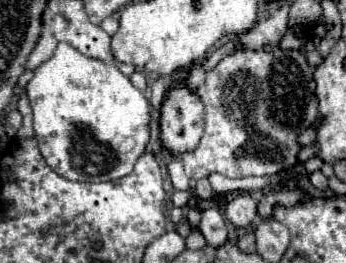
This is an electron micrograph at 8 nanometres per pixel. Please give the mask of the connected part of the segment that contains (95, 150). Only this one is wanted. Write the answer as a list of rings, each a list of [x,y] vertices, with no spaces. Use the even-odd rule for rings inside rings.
[[[59,43],[55,55],[35,69],[35,77],[27,85],[27,97],[33,109],[33,127],[39,149],[47,165],[61,177],[79,183],[101,183],[115,181],[133,171],[135,161],[149,143],[149,121],[151,105],[147,97],[135,89],[113,63],[85,57],[69,43]],[[91,157],[99,157],[101,163],[93,163]]]

